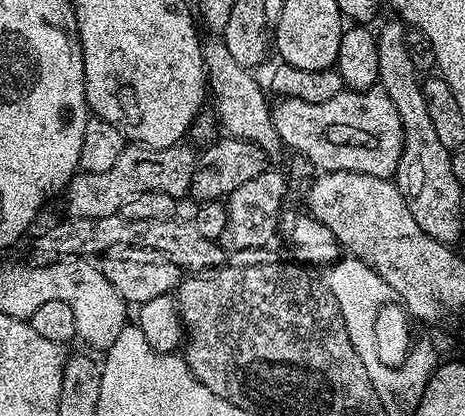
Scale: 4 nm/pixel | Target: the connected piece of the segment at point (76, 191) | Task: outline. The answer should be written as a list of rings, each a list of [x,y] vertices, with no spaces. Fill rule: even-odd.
[[[136,143],[126,144],[123,155],[115,159],[115,167],[111,171],[102,173],[73,174],[69,184],[63,190],[65,205],[69,208],[70,218],[82,217],[83,219],[99,219],[100,217],[111,217],[120,214],[121,209],[131,199],[135,199],[137,193],[142,193],[151,188],[149,181],[149,165],[186,165],[192,166],[195,161],[195,153],[185,146],[185,143],[178,143],[166,149],[156,149]]]

